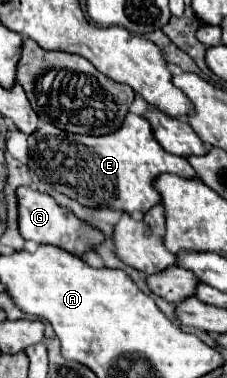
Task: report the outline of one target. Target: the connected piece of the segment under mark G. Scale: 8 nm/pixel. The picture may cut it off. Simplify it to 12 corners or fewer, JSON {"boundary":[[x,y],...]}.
{"boundary":[[18,187],[24,239],[82,255],[102,233],[50,195]]}

